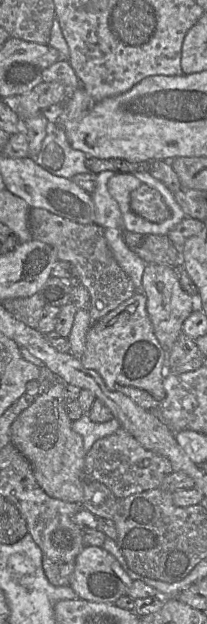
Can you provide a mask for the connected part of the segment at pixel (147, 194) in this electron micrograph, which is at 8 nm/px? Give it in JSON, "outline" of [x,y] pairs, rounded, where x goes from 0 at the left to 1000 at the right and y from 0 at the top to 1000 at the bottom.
{"outline":[[[691,293],[633,309],[628,333],[657,345],[749,359],[826,349],[826,335],[773,308]]]}

